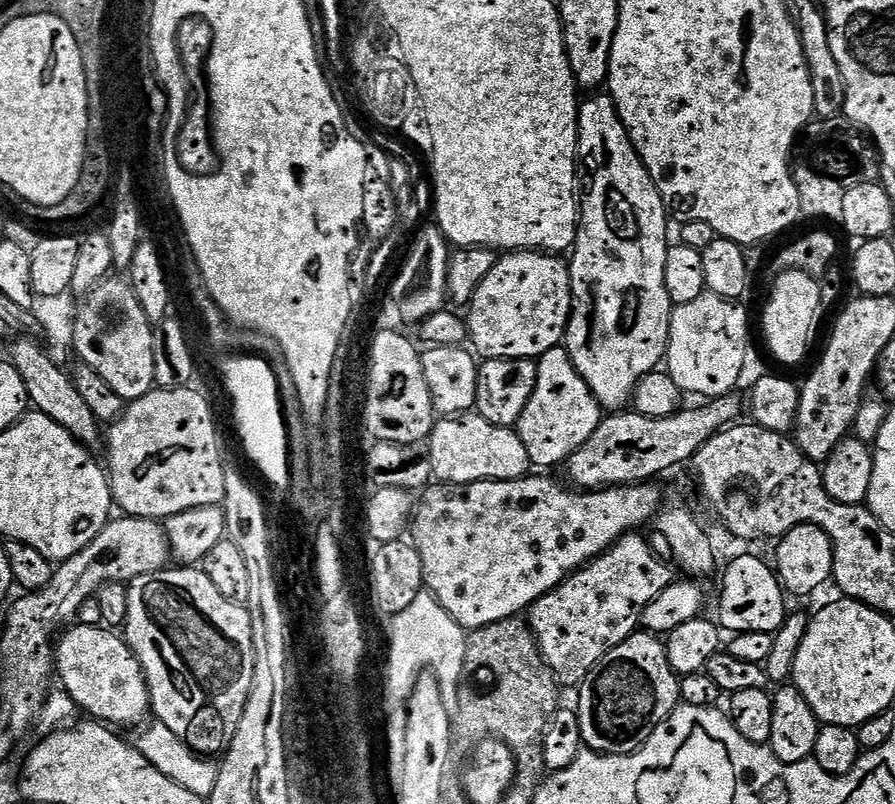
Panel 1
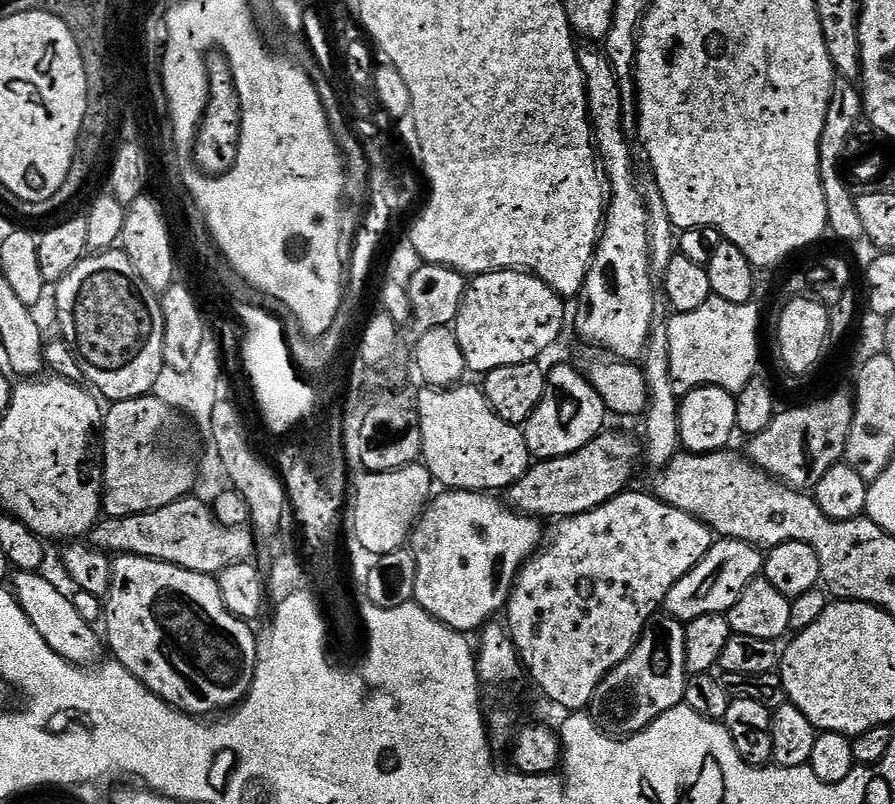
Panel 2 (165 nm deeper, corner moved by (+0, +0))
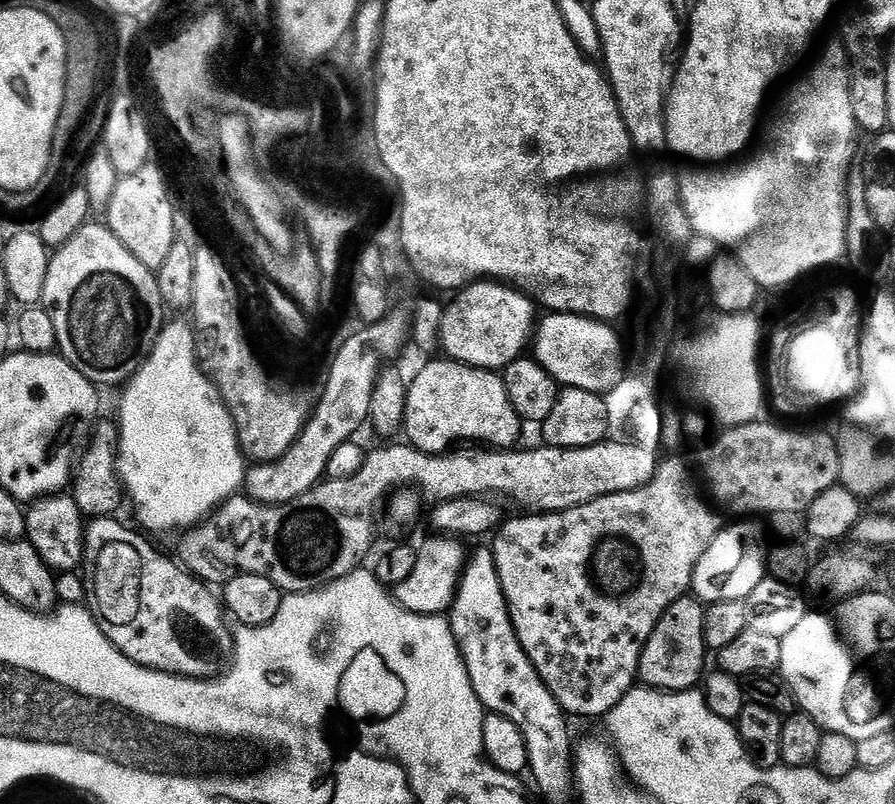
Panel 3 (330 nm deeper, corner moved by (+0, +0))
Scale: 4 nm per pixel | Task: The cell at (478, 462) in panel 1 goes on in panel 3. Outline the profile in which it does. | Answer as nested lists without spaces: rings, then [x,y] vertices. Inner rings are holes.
[[[439,358],[432,360],[408,384],[406,398],[406,414],[403,431],[408,432],[407,443],[420,452],[443,454],[459,440],[481,440],[481,445],[492,450],[512,450],[520,440],[520,415],[510,406],[510,398],[506,394],[503,375],[499,371],[487,368],[471,368],[469,364],[459,364],[456,360]]]

